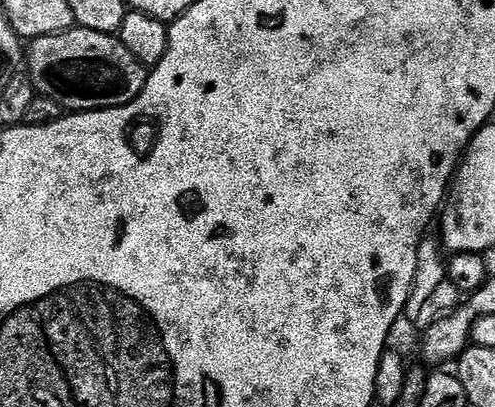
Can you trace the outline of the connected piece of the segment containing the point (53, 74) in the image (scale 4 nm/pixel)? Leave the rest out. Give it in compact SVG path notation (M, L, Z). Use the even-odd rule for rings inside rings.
M74 26L70 31L62 31L56 35L46 35L45 37L37 37L30 40L28 49L25 51L25 59L27 55L27 68L25 68L25 74L31 83L35 86L36 92L42 98L52 99L62 105L64 112L74 113L77 111L104 111L105 109L113 109L114 107L120 107L121 105L129 105L129 101L133 101L141 93L143 86L147 84L147 76L149 74L148 68L143 66L141 61L137 61L133 57L133 53L129 53L129 49L125 49L125 45L120 41L118 34L106 35L105 33L97 33L93 29L85 29L81 26Z

